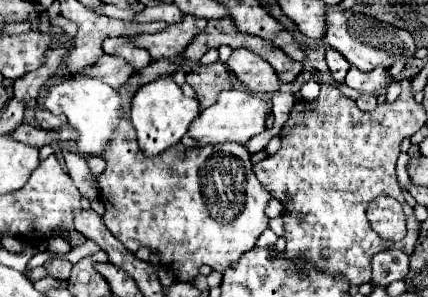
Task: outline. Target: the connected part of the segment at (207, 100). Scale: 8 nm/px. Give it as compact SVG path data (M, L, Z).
M220 61L194 67L190 73L186 73L186 83L190 83L196 89L200 107L210 107L220 91L232 87L230 73Z

